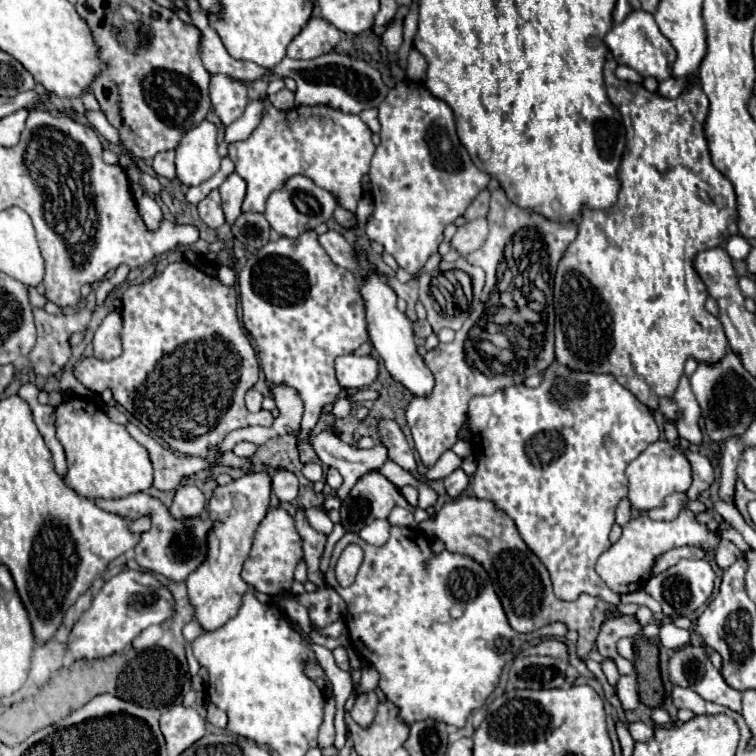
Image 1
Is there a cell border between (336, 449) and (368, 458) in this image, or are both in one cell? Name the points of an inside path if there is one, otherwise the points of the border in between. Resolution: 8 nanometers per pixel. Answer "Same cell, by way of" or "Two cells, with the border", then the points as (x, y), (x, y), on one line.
Same cell, by way of (352, 456)

